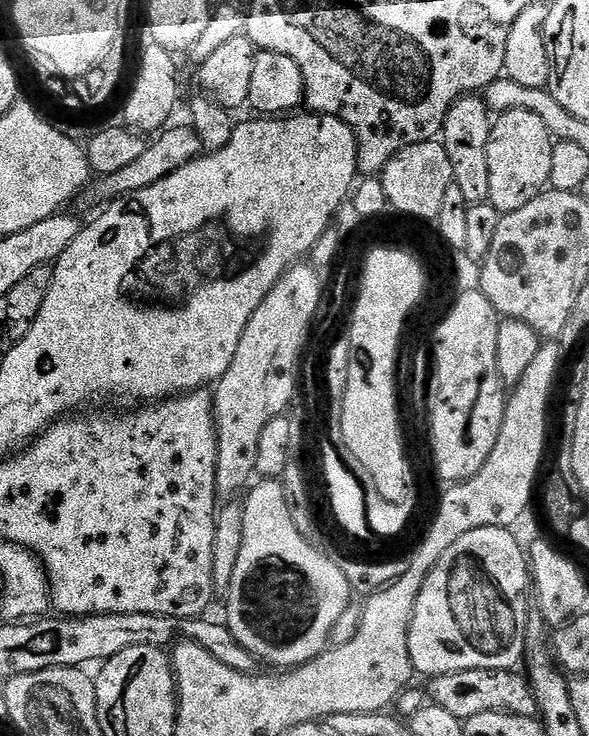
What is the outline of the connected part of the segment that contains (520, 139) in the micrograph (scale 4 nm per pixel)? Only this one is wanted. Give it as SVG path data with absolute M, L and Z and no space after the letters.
M510 110L495 117L490 138L486 146L486 162L490 169L490 194L488 203L495 206L501 214L522 210L529 202L534 202L541 192L549 187L550 154L554 138L530 110Z

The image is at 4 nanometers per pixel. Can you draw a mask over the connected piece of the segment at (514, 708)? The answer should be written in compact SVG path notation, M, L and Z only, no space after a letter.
M462 670L454 674L433 676L427 684L426 692L431 703L443 706L459 720L469 720L474 718L474 714L487 712L509 712L511 716L531 717L535 717L538 712L534 690L528 684L527 675L516 670Z

